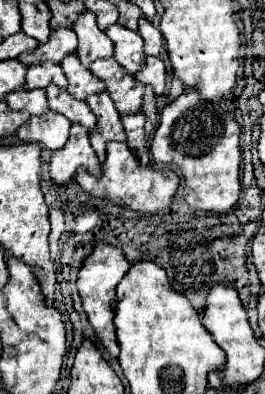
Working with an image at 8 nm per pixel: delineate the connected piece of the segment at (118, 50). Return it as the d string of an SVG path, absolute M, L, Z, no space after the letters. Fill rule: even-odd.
M113 24L105 30L105 34L115 42L115 54L113 58L131 74L137 72L137 68L145 62L143 52L143 38L139 32L133 32L121 24Z

